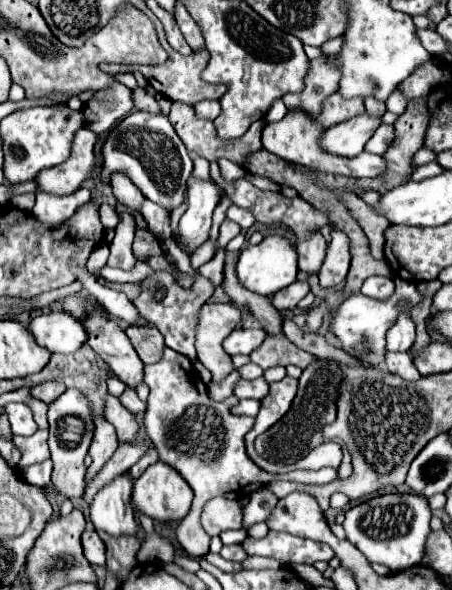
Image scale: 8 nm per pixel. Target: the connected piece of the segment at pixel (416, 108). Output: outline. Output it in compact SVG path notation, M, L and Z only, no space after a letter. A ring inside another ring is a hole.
M409 102L407 104L407 110L397 118L395 122L395 140L391 144L391 148L383 154L383 158L387 160L387 172L383 176L377 176L373 180L353 180L353 178L345 178L345 176L331 176L331 174L321 174L321 172L315 172L319 176L319 180L327 186L333 186L333 188L347 188L355 194L363 192L363 190L377 190L379 194L385 194L387 190L391 190L393 186L399 186L403 182L407 182L407 178L411 176L413 168L411 168L411 160L413 160L413 154L423 146L423 138L425 138L425 130L427 130L427 124L429 124L429 108L427 108L427 102Z

